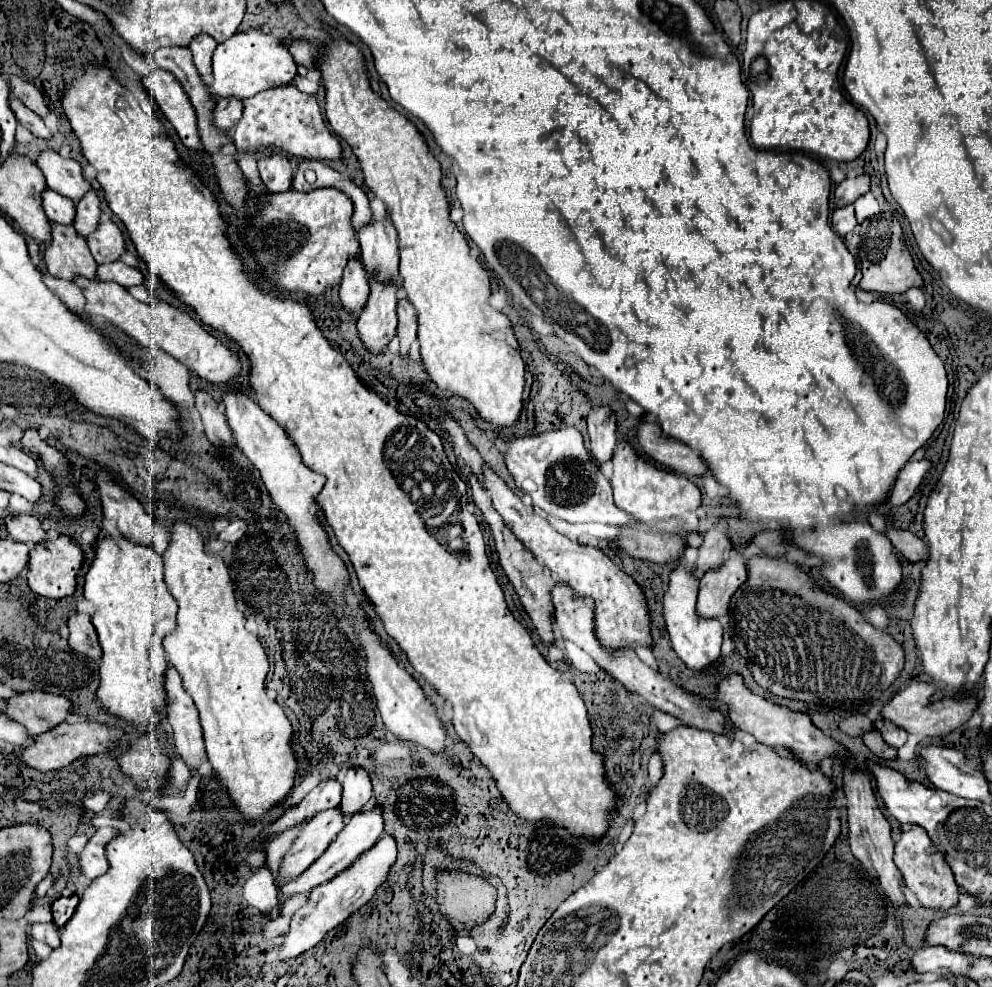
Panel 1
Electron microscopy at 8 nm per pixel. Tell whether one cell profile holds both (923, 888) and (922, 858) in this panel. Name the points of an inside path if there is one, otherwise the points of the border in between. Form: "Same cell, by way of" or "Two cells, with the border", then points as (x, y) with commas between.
Same cell, by way of (915, 885)

